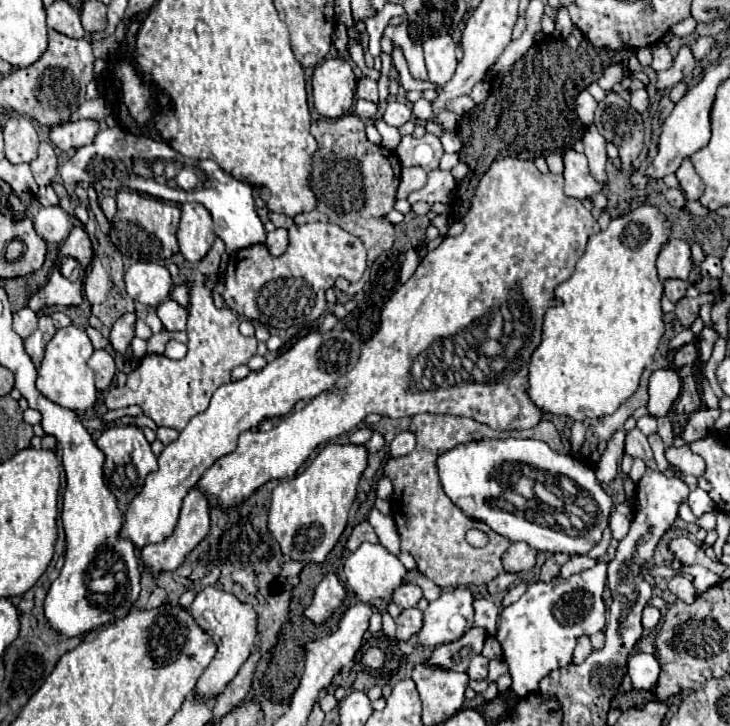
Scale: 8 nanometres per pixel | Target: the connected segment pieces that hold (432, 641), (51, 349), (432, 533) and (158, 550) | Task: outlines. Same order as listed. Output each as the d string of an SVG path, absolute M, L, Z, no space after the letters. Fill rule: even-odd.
M469 589L445 591L423 611L425 621L417 633L417 643L437 647L459 639L473 627L473 595Z
M75 325L59 329L55 337L47 343L45 347L45 359L39 367L39 377L37 377L37 389L41 395L51 399L53 403L67 407L71 411L85 411L95 403L97 391L93 383L93 371L87 365L87 359L93 353L93 345L87 337L85 331L77 329Z
M419 413L411 419L411 425L409 425L411 431L417 433L417 447L405 455L405 457L397 457L397 459L389 459L387 465L385 465L385 477L391 481L393 485L393 495L391 495L391 515L397 523L397 529L399 529L399 535L401 535L401 549L407 551L409 555L413 555L419 571L429 577L431 581L435 581L441 589L453 589L453 587L469 587L469 585L475 585L475 587L481 587L481 585L487 585L489 581L493 581L497 575L503 573L503 565L501 565L501 555L507 551L507 547L511 545L509 539L505 539L503 535L495 533L489 525L485 525L483 521L475 521L471 517L467 517L457 505L453 505L453 501L443 493L443 487L439 485L439 473L437 473L437 457L439 453L445 453L447 449L453 449L455 445L463 445L467 441L481 441L483 437L487 439L503 439L503 437L521 437L521 439L539 439L539 441L545 441L551 449L559 451L563 449L563 443L561 443L561 435L559 431L555 429L555 425L551 421L539 421L539 425L535 425L533 429L527 429L527 431L493 431L491 427L487 425L481 425L473 419L467 419L467 417L453 417L453 415L433 415L433 413ZM469 529L483 529L487 535L489 535L489 545L483 547L483 549L475 549L471 547L467 541L465 541L465 533Z
M191 489L187 493L187 497L183 497L183 507L181 507L181 513L179 513L179 521L177 521L177 527L173 531L171 537L167 537L163 543L157 543L157 545L147 545L141 549L141 561L145 563L145 569L151 573L151 575L159 575L163 571L175 571L183 561L185 557L199 545L199 541L209 533L209 501L207 497L199 491L199 489Z

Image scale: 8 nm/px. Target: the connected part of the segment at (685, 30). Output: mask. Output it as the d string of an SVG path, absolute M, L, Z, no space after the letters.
M687 17L687 19L679 21L677 25L673 25L673 27L671 27L671 33L685 37L685 35L689 35L689 33L693 33L693 31L695 31L695 25L697 25L697 21L695 21L693 17Z

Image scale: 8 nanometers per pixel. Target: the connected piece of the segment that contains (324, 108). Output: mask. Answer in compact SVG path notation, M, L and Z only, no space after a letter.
M325 59L313 73L313 107L319 115L335 119L353 109L355 75L345 59Z

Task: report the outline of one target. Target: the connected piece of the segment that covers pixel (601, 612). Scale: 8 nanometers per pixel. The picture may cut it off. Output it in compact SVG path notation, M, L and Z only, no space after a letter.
M597 563L595 567L571 575L569 579L529 585L525 595L505 607L499 615L497 639L505 649L505 661L513 677L511 691L519 697L535 693L539 681L553 669L567 667L573 657L575 641L581 635L591 635L605 627L605 603L601 599L607 579L607 565Z

